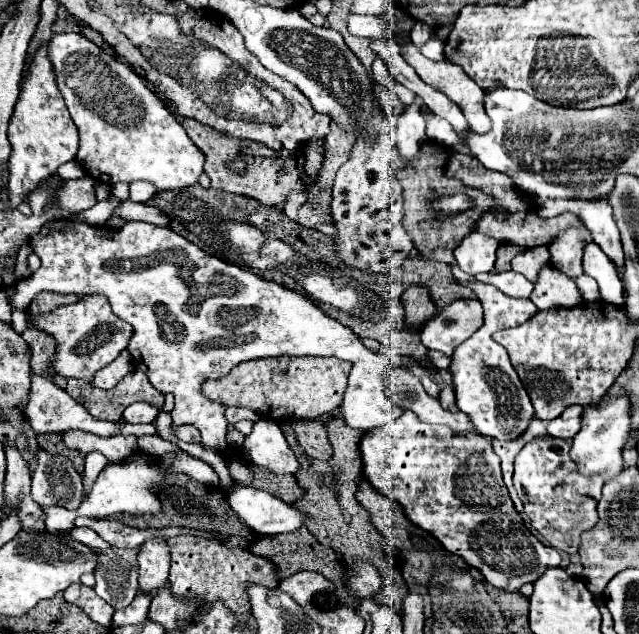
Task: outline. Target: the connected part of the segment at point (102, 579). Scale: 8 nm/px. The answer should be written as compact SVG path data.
M99 555L99 565L95 569L95 593L113 605L115 609L123 609L131 605L137 595L137 567L127 561L111 559L107 555Z

